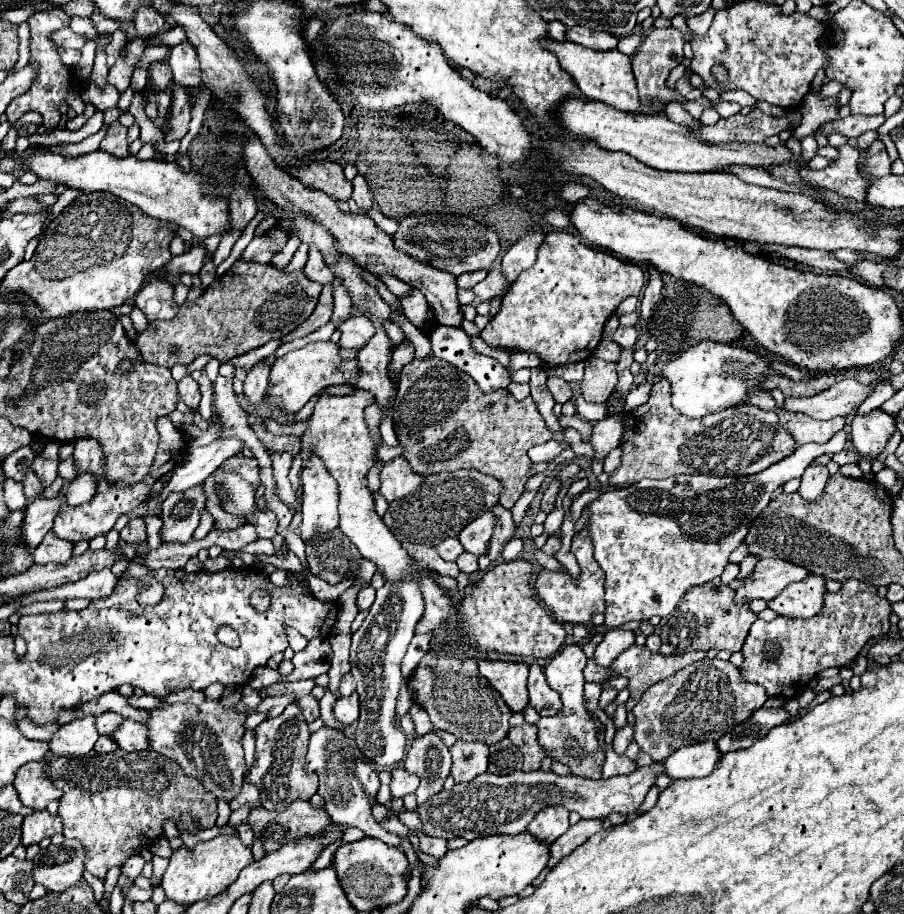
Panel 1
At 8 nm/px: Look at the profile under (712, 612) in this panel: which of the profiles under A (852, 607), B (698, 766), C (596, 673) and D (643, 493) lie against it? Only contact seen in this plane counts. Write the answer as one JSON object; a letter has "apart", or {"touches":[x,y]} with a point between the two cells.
{"A":{"touches":[747,634]},"B":"apart","C":{"touches":[682,653]},"D":{"touches":[690,589]}}

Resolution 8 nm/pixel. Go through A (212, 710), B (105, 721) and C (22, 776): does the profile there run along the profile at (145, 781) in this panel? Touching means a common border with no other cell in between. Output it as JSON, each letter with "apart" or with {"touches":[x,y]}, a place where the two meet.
{"A":{"touches":[184,771]},"B":"apart","C":{"touches":[51,780]}}

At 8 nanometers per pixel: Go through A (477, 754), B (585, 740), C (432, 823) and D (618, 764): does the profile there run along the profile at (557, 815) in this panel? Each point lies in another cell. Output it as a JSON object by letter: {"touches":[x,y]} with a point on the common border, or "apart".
{"A":"apart","B":"apart","C":{"touches":[546,807]},"D":"apart"}

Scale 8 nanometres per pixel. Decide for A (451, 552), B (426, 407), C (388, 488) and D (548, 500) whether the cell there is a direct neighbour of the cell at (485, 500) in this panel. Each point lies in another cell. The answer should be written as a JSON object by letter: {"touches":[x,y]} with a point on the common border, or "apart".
{"A":{"touches":[444,539]},"B":{"touches":[469,469]},"C":{"touches":[409,493]},"D":"apart"}

